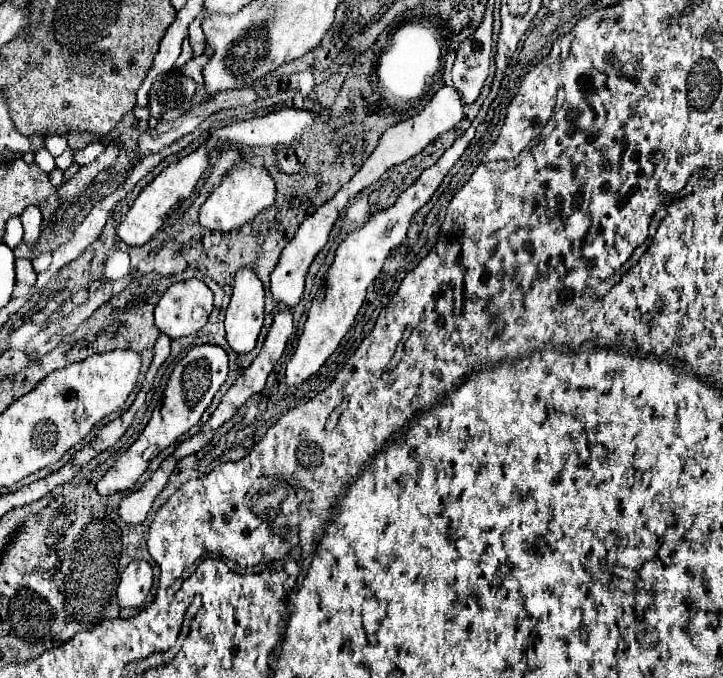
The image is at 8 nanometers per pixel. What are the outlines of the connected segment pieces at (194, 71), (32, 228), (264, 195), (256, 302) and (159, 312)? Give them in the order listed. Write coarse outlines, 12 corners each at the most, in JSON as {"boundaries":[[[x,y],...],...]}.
{"boundaries":[[[211,52],[191,58],[181,72],[203,84],[203,66]],[[27,206],[21,212],[25,244],[33,248],[41,232],[41,210]],[[235,166],[207,196],[199,222],[231,232],[275,202],[265,168]],[[251,268],[235,274],[227,342],[251,352],[263,326],[265,290]],[[199,278],[171,284],[155,324],[171,340],[201,330],[213,292]]]}

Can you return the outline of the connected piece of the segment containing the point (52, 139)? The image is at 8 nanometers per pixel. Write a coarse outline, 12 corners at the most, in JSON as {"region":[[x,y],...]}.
{"region":[[46,136],[45,148],[54,158],[67,148],[66,138]]}

